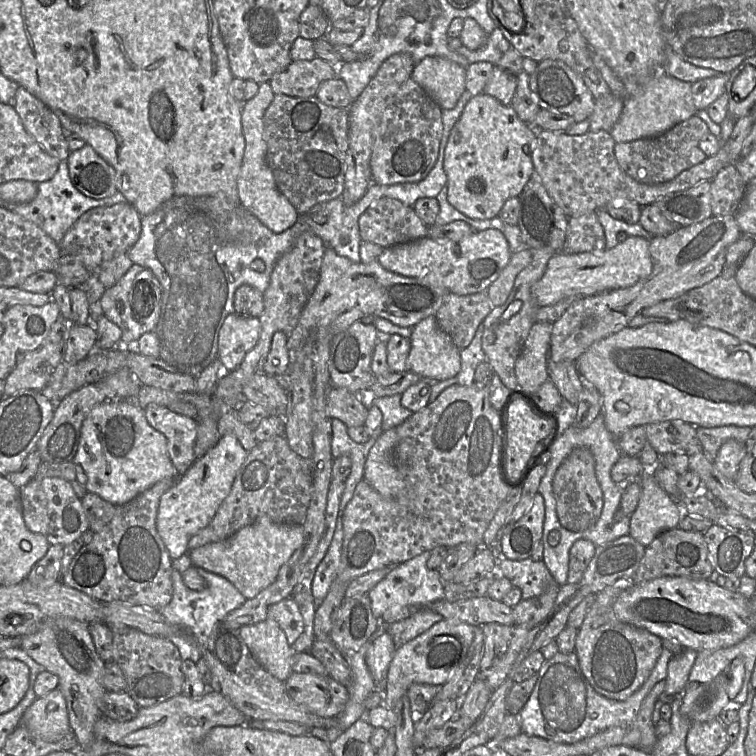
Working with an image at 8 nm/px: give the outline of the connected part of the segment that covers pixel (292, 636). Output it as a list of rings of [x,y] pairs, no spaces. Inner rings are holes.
[[[292,597],[271,605],[268,609],[267,618],[275,621],[280,626],[291,647],[304,632],[302,614]]]

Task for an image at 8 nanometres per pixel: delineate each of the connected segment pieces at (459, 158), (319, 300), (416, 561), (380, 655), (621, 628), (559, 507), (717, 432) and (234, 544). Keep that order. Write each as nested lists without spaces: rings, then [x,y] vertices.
[[[485,93],[472,96],[452,128],[444,151],[443,169],[447,177],[447,199],[450,205],[472,219],[497,217],[506,200],[519,196],[534,174],[531,153],[536,138],[536,132],[518,117],[510,105],[504,105]]]
[[[325,248],[317,286],[305,305],[297,326],[287,336],[287,348],[292,353],[301,350],[311,334],[331,334],[334,338],[355,321],[373,315],[400,327],[413,327],[428,316],[435,316],[441,306],[444,288],[427,280],[401,276],[386,270],[377,260],[354,263]]]
[[[427,550],[393,566],[389,573],[367,593],[376,618],[380,619],[382,614],[393,605],[425,606],[445,598],[444,581],[437,570],[427,567],[430,555],[431,552]]]
[[[388,633],[373,640],[366,653],[366,664],[377,684],[385,684],[389,664],[396,647],[393,638]]]
[[[614,584],[596,594],[596,601],[579,627],[574,652],[584,677],[601,695],[624,701],[648,679],[661,655],[662,639],[644,628],[620,621],[613,606],[627,584]]]
[[[588,448],[573,449],[561,463],[553,479],[553,494],[558,519],[567,530],[581,532],[598,521],[603,509],[603,493],[595,473],[595,459]]]
[[[726,425],[718,427],[696,427],[698,439],[703,451],[710,459],[714,459],[727,440],[734,439],[746,443],[752,427]]]
[[[260,516],[229,538],[191,549],[187,554],[192,565],[228,579],[246,599],[250,599],[275,581],[281,567],[303,542],[302,524],[277,523],[268,516]]]

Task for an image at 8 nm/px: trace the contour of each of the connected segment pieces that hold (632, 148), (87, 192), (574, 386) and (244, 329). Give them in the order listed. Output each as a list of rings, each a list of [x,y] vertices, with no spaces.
[[[693,115],[660,136],[616,143],[614,154],[620,168],[636,181],[650,185],[661,184],[708,158],[699,147],[700,140],[708,132],[706,122]]]
[[[88,144],[70,152],[68,170],[75,188],[89,198],[99,200],[118,191],[115,170]]]
[[[548,358],[548,373],[549,380],[555,384],[562,398],[577,405],[586,383],[579,374],[575,362],[553,362]]]
[[[228,315],[218,334],[218,359],[227,371],[239,367],[245,355],[258,342],[261,322],[257,317]]]

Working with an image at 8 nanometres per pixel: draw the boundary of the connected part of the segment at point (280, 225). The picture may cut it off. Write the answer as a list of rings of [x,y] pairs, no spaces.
[[[263,82],[259,84],[259,90],[252,99],[242,102],[241,124],[245,138],[245,150],[237,187],[240,204],[255,215],[272,232],[282,233],[295,225],[299,213],[277,188],[273,173],[267,164],[264,114],[274,96],[270,84]]]

